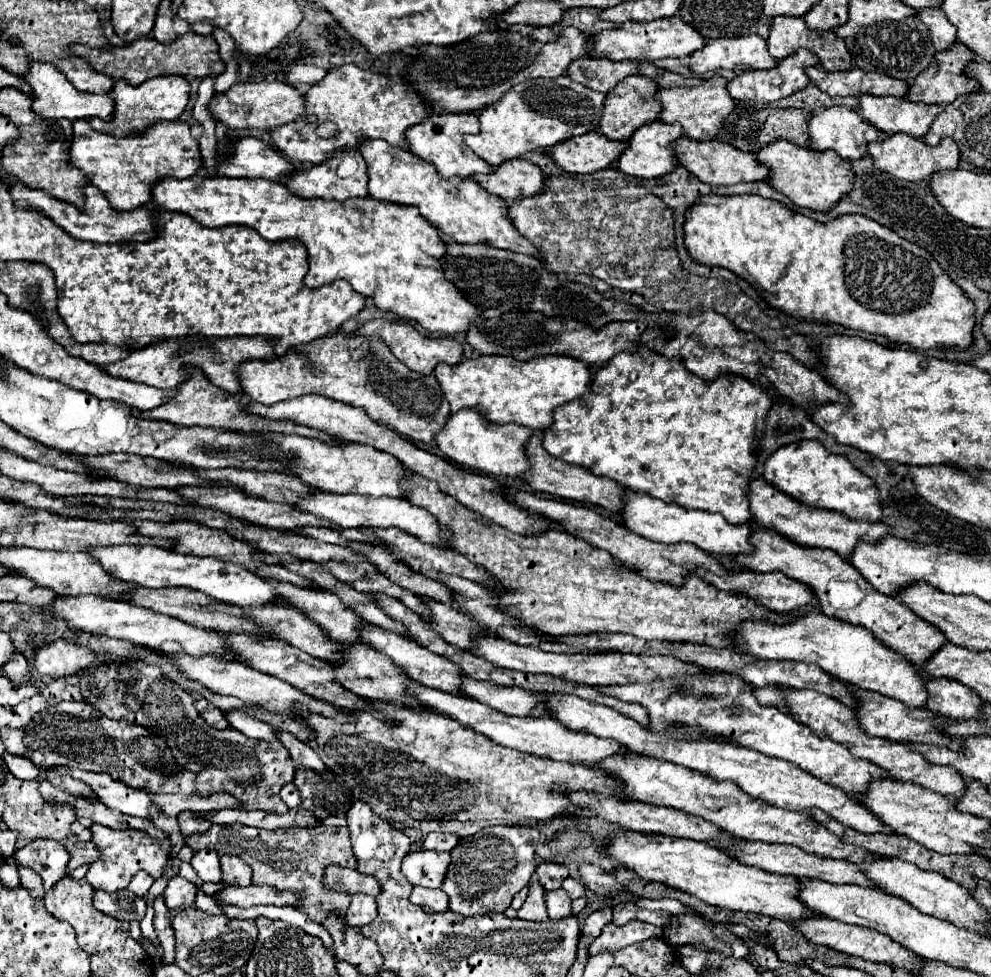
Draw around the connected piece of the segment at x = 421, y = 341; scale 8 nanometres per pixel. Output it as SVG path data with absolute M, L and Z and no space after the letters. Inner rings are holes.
M375 319L375 321L369 321L363 327L359 327L355 333L357 333L357 337L377 337L377 339L381 339L401 363L405 363L411 371L425 373L425 375L433 373L437 363L447 363L447 365L459 363L461 353L463 353L461 343L457 343L455 339L451 339L451 337L443 337L443 339L423 337L409 323L393 323L393 321L387 321L387 319Z

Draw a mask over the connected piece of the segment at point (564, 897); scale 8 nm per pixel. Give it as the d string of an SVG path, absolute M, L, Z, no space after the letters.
M563 889L547 891L545 893L545 903L547 903L549 919L561 919L565 915L571 915L571 899Z

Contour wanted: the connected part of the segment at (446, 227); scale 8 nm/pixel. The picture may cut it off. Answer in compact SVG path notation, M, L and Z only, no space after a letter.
M361 139L357 145L361 157L367 163L369 173L369 195L373 199L415 205L423 219L439 227L439 231L457 243L491 243L499 249L509 249L515 253L525 253L539 257L531 243L513 229L511 221L505 217L505 201L487 193L473 179L459 181L457 177L445 179L433 169L431 163L421 161L411 151L393 147L383 139Z

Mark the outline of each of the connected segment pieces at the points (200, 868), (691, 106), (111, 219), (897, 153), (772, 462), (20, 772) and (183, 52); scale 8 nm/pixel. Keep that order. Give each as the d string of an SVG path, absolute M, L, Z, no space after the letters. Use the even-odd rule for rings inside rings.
M201 849L193 855L191 867L199 875L201 881L219 883L221 881L221 869L219 869L219 855L213 849Z
M713 75L711 79L705 79L697 87L673 87L673 89L659 89L655 93L655 99L661 101L659 121L663 123L681 123L683 133L697 141L707 141L717 135L717 129L721 127L723 117L735 109L733 99L729 97L725 89L727 81L721 75Z
M11 179L7 181L7 185L9 185L7 187L9 195L13 197L13 203L17 207L43 213L45 217L53 219L61 229L65 229L75 239L93 241L93 243L123 243L123 241L147 241L157 235L157 229L153 223L153 211L149 211L147 207L141 207L135 211L115 211L109 207L105 195L93 185L83 187L83 197L85 197L83 209L77 209L73 203L51 197L45 189L33 189L19 179Z
M893 133L883 141L875 141L867 145L867 155L873 159L873 165L885 173L891 173L897 179L903 181L921 181L927 179L933 171L943 171L943 169L957 169L959 165L959 149L957 143L949 137L943 137L939 145L929 147L923 141L907 135L907 133Z
M797 441L783 445L763 463L763 479L793 499L819 509L831 509L853 521L879 521L881 505L873 481L851 465L843 455L825 451L819 441Z
M3 755L3 761L7 765L7 769L17 777L17 779L37 779L37 767L27 761L25 757L17 757L17 755Z
M193 31L179 35L171 45L163 45L155 39L141 37L129 45L121 47L89 47L89 45L69 45L69 51L77 57L83 57L91 63L91 67L103 75L109 75L111 79L125 79L131 85L139 85L151 77L159 75L181 75L181 77L207 77L207 75L219 75L225 69L225 63L219 59L217 43L213 37L203 37Z

